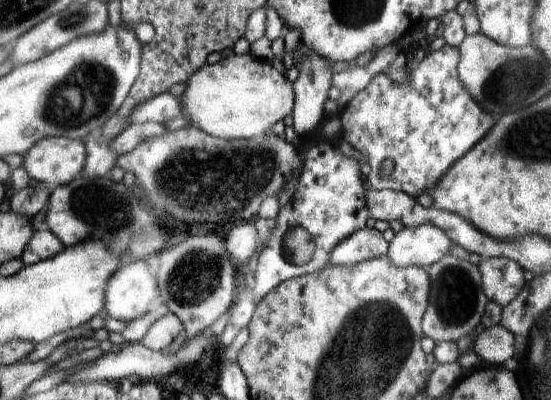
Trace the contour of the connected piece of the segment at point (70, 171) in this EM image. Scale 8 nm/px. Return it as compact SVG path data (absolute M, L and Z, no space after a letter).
M45 137L23 154L22 167L30 178L52 188L73 181L83 173L86 143L79 139Z

